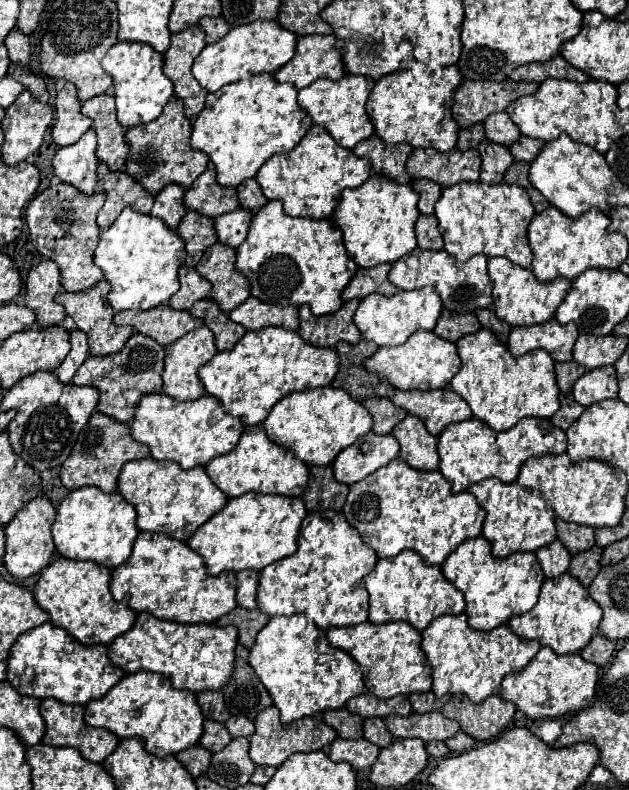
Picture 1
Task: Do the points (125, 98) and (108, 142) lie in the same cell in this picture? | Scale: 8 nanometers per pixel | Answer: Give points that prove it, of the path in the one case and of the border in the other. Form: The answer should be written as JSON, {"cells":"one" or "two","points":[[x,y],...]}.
{"cells":"two","points":[[113,91],[113,93],[115,94],[117,119],[119,120],[119,123],[122,123],[123,127],[126,127],[128,130]]}

